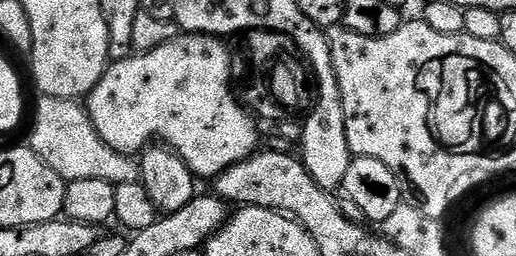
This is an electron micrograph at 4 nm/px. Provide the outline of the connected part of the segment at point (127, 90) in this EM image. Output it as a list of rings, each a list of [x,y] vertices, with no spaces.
[[[181,33],[171,43],[155,47],[155,51],[134,53],[132,57],[112,62],[87,98],[87,112],[99,139],[107,147],[130,155],[140,154],[150,143],[164,143],[181,157],[197,179],[216,179],[235,163],[253,156],[259,149],[258,122],[239,100],[234,86],[233,89],[229,86],[229,80],[235,77],[235,65],[225,44],[222,38],[208,33]]]

